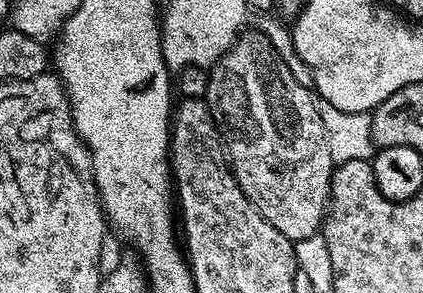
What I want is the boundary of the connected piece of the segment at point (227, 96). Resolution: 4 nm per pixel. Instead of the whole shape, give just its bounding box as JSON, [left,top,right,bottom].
[206,32,334,243]

